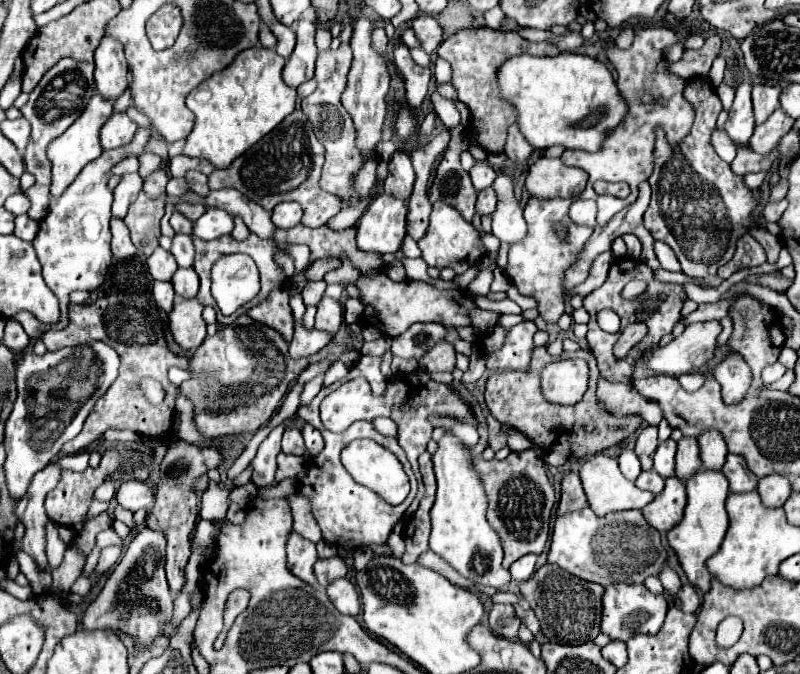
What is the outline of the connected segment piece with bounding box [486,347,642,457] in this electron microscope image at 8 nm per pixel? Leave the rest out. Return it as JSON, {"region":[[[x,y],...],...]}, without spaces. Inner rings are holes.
{"region":[[[535,347],[528,371],[522,371],[522,373],[520,371],[502,371],[502,373],[492,373],[488,377],[486,405],[502,425],[518,429],[520,433],[524,433],[528,439],[542,445],[544,449],[558,449],[562,453],[568,453],[568,457],[586,457],[586,455],[594,455],[606,447],[612,447],[614,443],[624,441],[642,423],[640,417],[616,419],[598,407],[598,403],[596,403],[596,379],[598,377],[597,361],[589,350],[579,349],[576,353],[563,352],[559,357],[554,357],[548,355],[546,347]],[[575,357],[582,357],[589,367],[589,386],[584,399],[572,407],[548,403],[544,399],[542,387],[540,387],[540,375],[542,375],[544,367],[558,359]]]}

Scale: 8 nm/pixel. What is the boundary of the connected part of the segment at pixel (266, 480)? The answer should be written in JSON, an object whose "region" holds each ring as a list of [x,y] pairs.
{"region":[[[286,423],[272,429],[272,433],[260,443],[258,453],[252,461],[252,481],[256,487],[270,487],[276,483],[276,455],[280,453],[280,439],[286,429]]]}

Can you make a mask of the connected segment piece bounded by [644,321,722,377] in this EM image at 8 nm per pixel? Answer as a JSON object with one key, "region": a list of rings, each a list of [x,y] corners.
{"region":[[[718,321],[694,323],[684,329],[670,345],[652,349],[646,353],[646,367],[654,375],[674,375],[696,371],[704,365],[704,345],[716,345],[716,337],[722,331]]]}

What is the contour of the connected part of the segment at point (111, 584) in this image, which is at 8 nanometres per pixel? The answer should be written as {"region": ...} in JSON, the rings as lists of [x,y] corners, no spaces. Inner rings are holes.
{"region":[[[144,527],[134,533],[126,553],[108,575],[104,589],[86,609],[86,629],[122,631],[134,639],[134,647],[148,647],[156,637],[164,635],[174,613],[174,597],[164,573],[164,547],[166,539],[162,539],[162,533],[158,531]]]}

